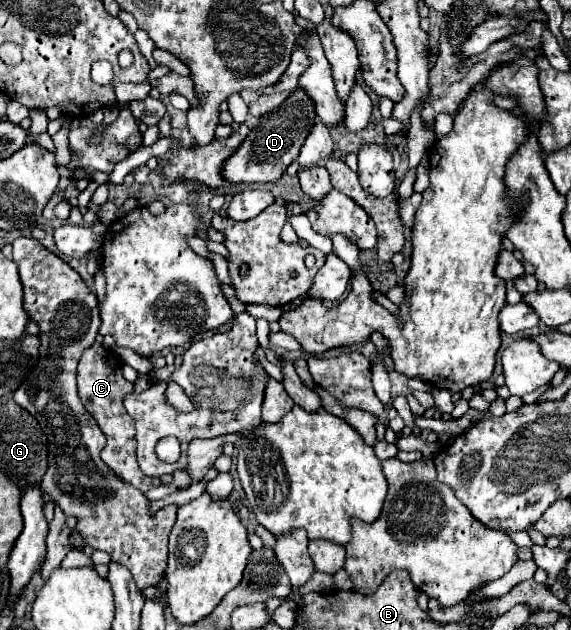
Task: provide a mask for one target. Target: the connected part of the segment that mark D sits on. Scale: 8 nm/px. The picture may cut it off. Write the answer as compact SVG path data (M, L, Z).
M297 88L289 94L289 98L273 112L261 116L259 124L249 132L241 148L225 162L223 176L225 180L239 182L275 182L287 170L287 166L299 156L299 150L313 128L317 112L313 108L313 100L305 96L303 88Z

